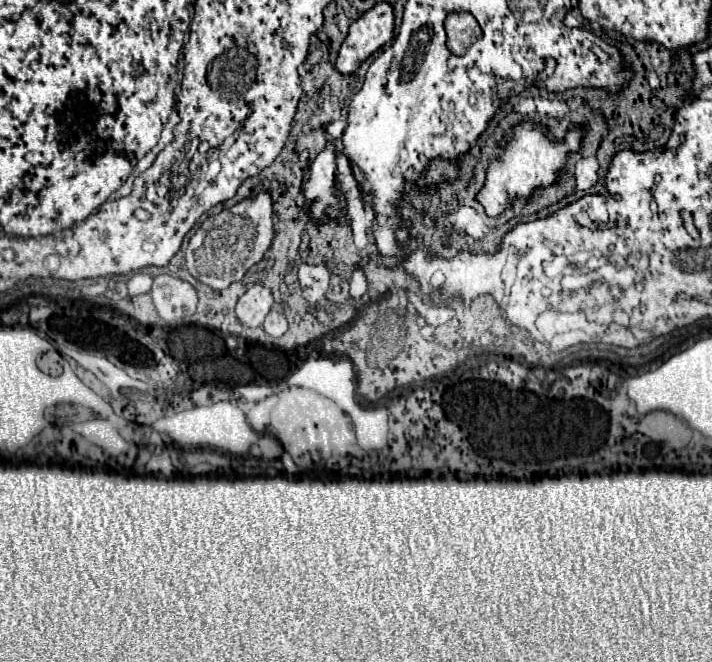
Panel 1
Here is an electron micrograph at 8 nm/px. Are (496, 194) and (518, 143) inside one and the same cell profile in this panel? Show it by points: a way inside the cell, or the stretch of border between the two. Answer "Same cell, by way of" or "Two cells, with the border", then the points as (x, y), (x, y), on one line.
Same cell, by way of (507, 169)

